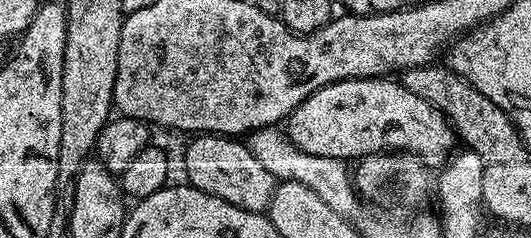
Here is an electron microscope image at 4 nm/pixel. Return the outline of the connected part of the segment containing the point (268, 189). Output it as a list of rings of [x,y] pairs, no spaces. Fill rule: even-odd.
[[[200,134],[189,140],[192,141],[189,142],[188,149],[184,152],[184,172],[188,175],[185,176],[187,183],[193,188],[202,190],[206,194],[214,194],[214,198],[222,198],[247,212],[263,213],[267,209],[278,181],[270,174],[270,170],[266,170],[266,166],[262,166],[262,162],[258,162],[258,158],[254,158],[247,143],[231,136],[215,134]]]

